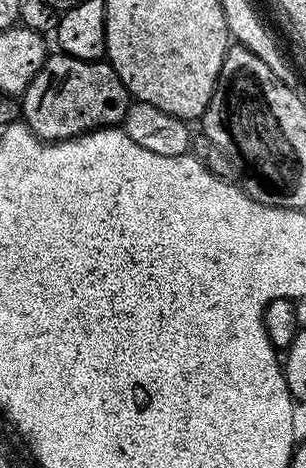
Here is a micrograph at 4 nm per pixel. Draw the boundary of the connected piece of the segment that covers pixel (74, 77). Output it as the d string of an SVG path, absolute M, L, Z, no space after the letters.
M51 52L21 96L21 118L43 141L60 142L78 134L118 127L132 101L110 62L77 60L62 52Z

